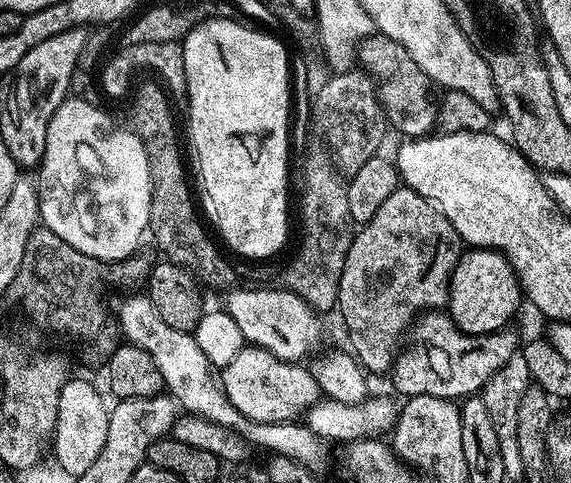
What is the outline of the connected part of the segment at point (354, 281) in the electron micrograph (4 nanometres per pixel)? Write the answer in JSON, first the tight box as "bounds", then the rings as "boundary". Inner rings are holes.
{"bounds":[337,185,462,372],"boundary":[[[404,185],[397,186],[395,193],[391,193],[391,197],[387,197],[387,201],[383,201],[383,206],[375,212],[375,217],[371,217],[371,221],[364,223],[354,234],[351,249],[347,249],[347,261],[343,261],[343,277],[339,277],[337,307],[349,330],[348,346],[366,372],[388,372],[399,347],[397,338],[406,334],[418,315],[448,304],[449,282],[462,250],[461,235],[436,203]]]}

